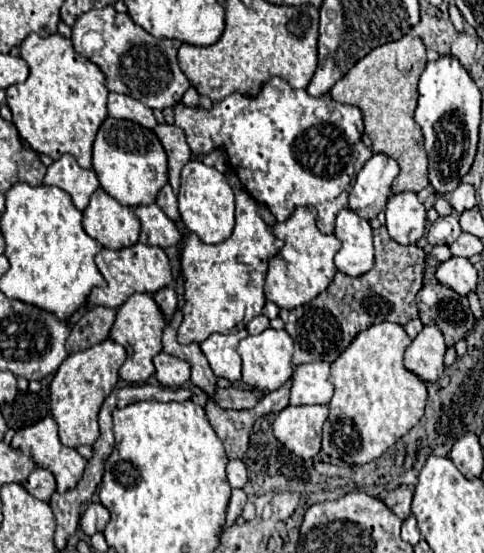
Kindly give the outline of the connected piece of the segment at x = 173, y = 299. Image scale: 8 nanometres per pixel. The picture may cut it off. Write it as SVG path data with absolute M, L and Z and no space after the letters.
M165 287L165 289L157 291L157 293L153 295L153 299L155 299L155 303L159 305L165 323L169 323L171 317L175 315L175 311L177 311L177 293L175 293L171 287Z

